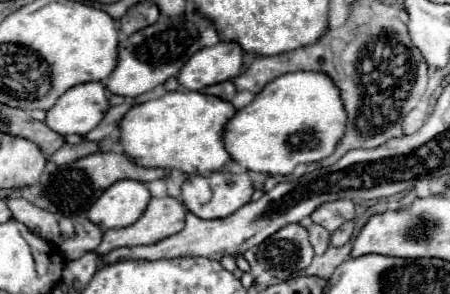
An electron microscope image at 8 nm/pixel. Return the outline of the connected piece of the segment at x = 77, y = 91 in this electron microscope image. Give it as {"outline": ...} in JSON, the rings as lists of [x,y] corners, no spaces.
{"outline":[[[99,81],[81,83],[65,91],[59,101],[47,111],[47,125],[61,135],[85,135],[95,129],[111,107],[105,95],[105,85]]]}

